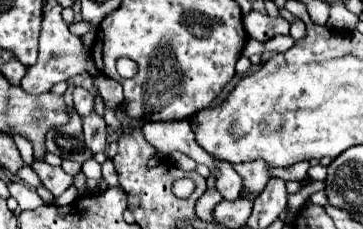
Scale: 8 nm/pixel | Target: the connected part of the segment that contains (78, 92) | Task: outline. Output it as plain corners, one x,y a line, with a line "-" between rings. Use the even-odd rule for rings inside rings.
74,88
74,108
76,112
84,118
88,116
90,112
94,112
94,98
88,90
84,88

